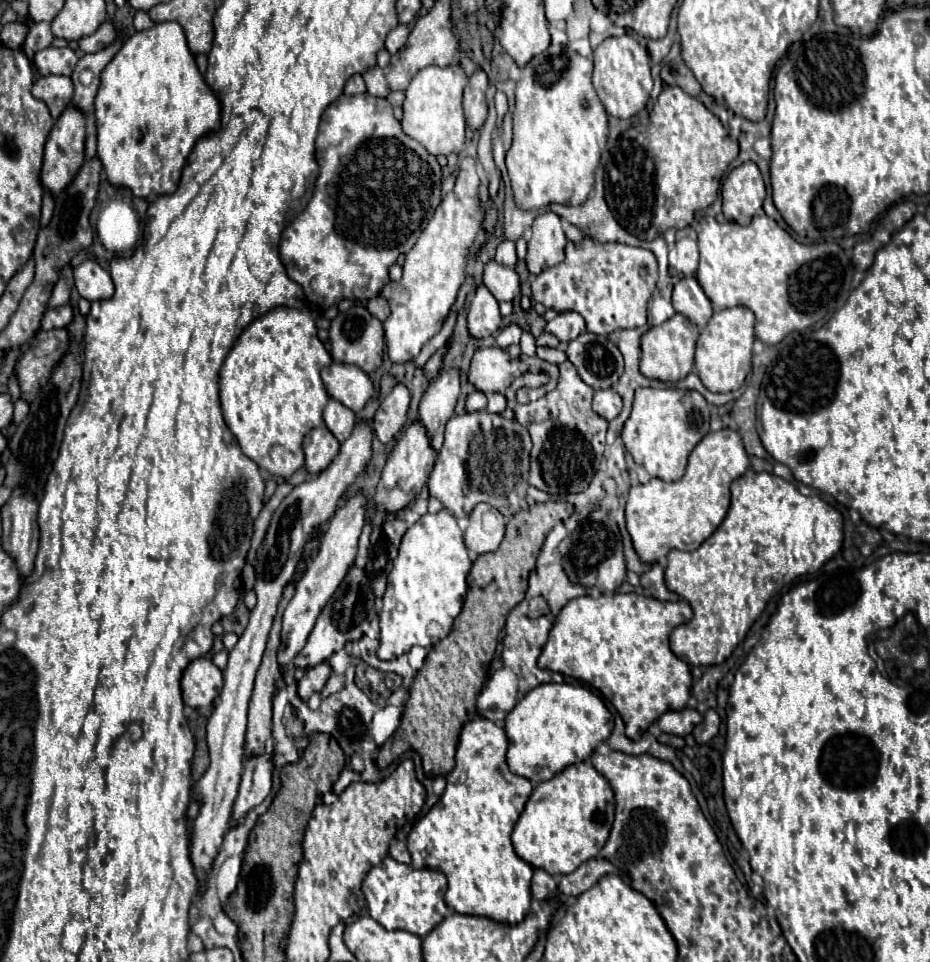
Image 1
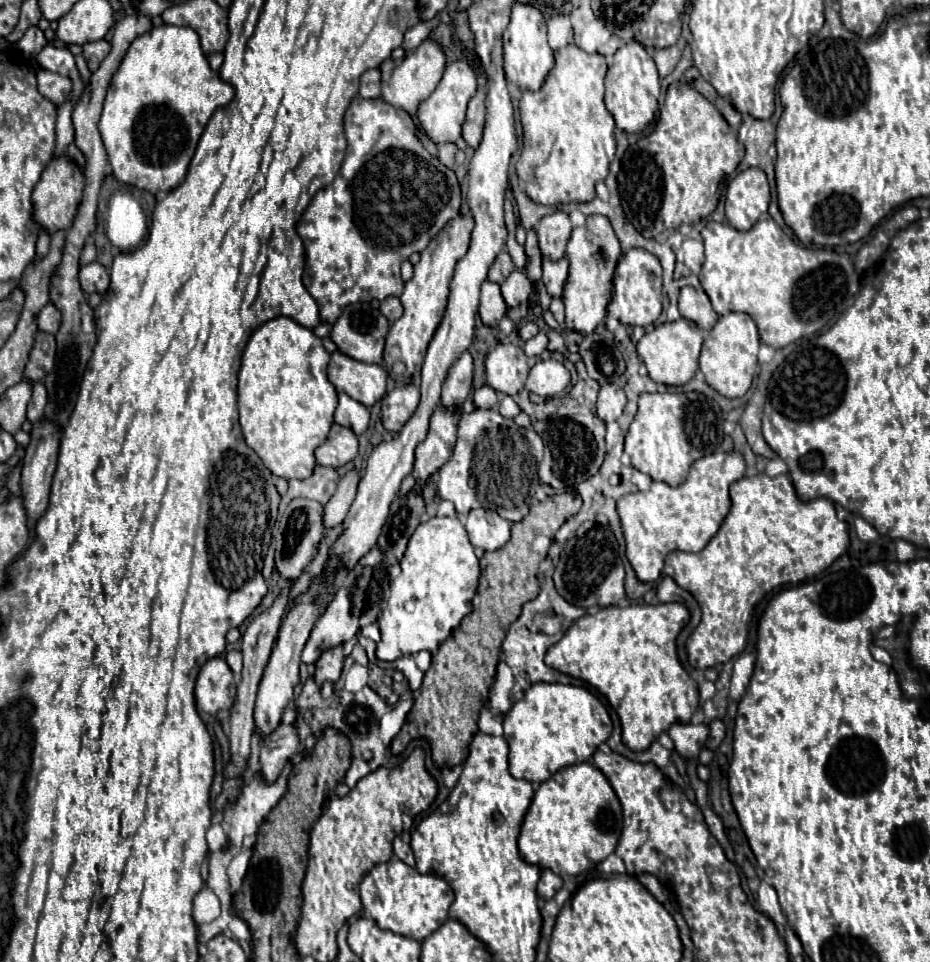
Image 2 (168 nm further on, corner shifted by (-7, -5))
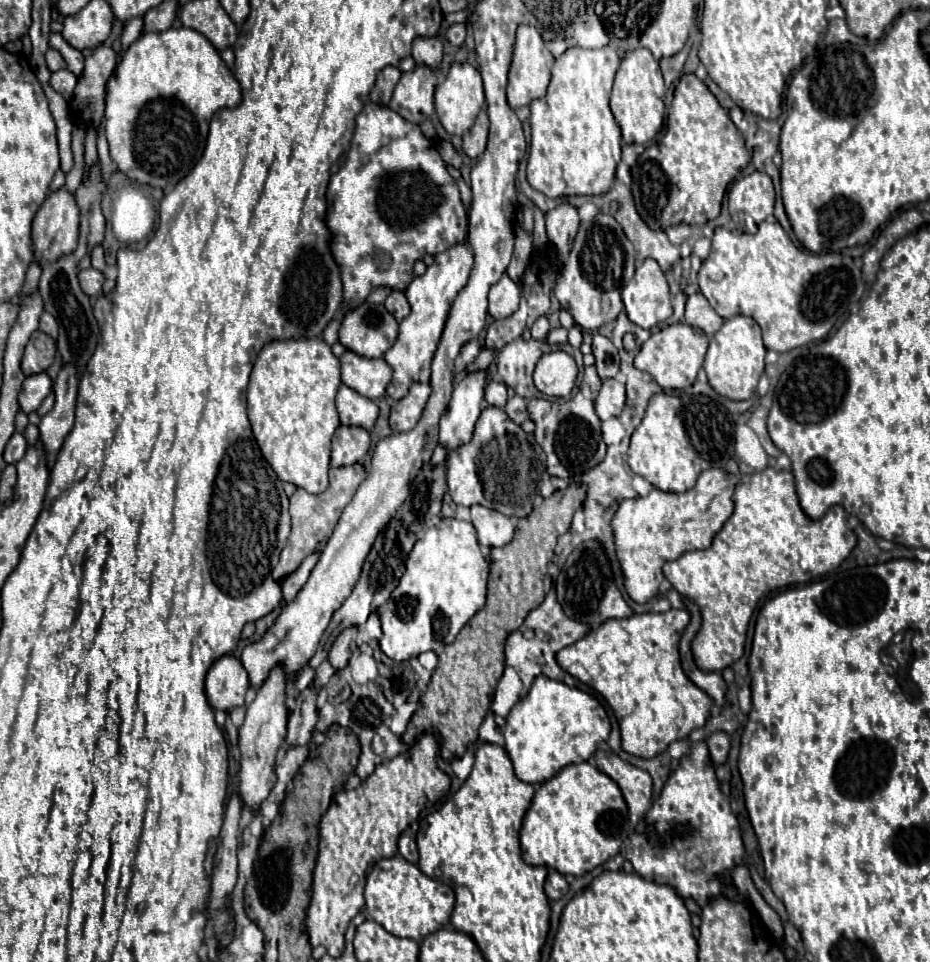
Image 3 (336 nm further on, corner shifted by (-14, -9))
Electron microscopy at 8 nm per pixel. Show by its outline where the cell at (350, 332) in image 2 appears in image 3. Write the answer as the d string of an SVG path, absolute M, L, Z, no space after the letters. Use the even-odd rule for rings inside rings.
M360 304L346 314L340 326L340 342L364 358L382 358L396 336L398 322L384 304Z

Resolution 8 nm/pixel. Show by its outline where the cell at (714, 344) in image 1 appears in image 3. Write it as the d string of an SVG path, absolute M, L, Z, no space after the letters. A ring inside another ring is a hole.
M734 316L722 324L722 328L712 336L706 360L704 360L704 370L708 374L710 386L720 394L730 400L748 400L758 386L758 380L764 372L764 356L766 348L762 342L760 326L748 318L748 316Z

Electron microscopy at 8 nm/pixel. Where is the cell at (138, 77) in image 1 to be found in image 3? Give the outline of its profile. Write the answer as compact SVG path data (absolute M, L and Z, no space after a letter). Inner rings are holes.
M168 28L164 32L142 34L126 50L120 66L108 82L106 138L110 158L130 180L162 190L174 188L202 158L214 112L222 108L236 108L240 102L242 90L238 80L226 68L218 50L200 32L190 28Z

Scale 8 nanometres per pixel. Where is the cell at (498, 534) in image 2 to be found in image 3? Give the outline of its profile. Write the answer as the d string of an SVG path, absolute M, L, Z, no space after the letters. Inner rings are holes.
M472 506L472 524L478 532L478 542L488 548L506 546L514 536L514 524L498 510L484 506Z

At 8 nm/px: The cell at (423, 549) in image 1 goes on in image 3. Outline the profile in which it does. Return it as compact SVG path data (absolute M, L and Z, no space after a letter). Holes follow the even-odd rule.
M456 513L451 518L442 518L438 526L432 526L424 532L424 536L414 544L408 560L406 572L400 578L398 586L394 588L390 600L380 608L380 622L382 622L382 638L380 648L382 652L392 658L394 662L416 658L422 652L436 652L440 654L444 646L452 644L462 626L480 610L486 602L486 580L488 580L488 562L480 552L476 540L476 528L470 522L456 520Z

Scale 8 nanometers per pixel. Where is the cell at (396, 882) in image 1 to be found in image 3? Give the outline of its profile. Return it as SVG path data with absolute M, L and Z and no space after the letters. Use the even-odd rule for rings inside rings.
M402 856L384 858L374 864L366 880L366 912L390 934L410 938L418 944L428 936L446 928L454 910L454 890L434 878L428 878L418 866L406 862Z

